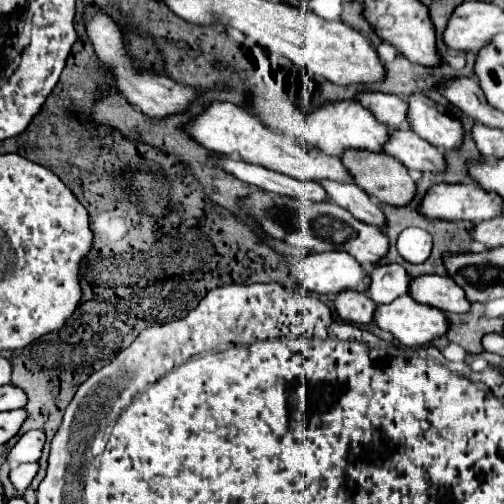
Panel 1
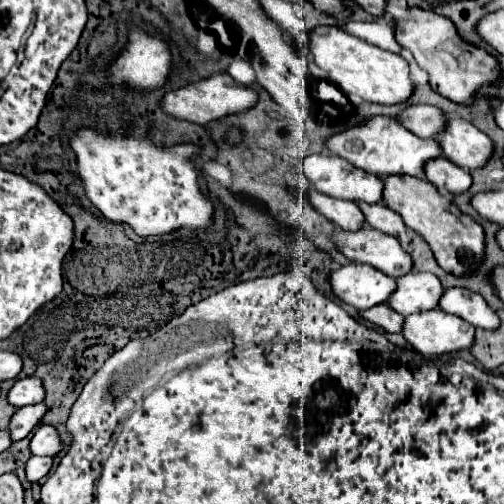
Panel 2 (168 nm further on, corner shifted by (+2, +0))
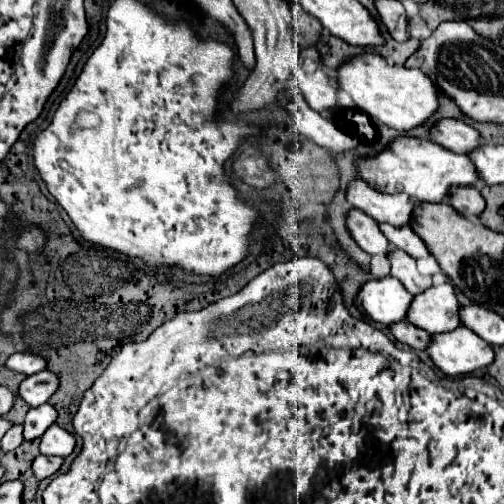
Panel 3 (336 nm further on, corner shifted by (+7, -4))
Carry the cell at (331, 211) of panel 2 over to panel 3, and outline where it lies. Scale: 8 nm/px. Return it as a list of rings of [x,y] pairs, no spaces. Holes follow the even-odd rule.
[[[353,210],[347,216],[347,228],[353,236],[353,240],[367,252],[367,254],[377,254],[377,256],[387,256],[391,252],[389,240],[383,236],[379,230],[379,222],[367,216],[361,210]]]

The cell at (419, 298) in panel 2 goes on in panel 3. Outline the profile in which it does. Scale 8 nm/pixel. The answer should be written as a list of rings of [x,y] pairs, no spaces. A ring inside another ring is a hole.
[[[451,284],[431,286],[415,296],[409,310],[409,322],[431,334],[451,332],[461,326],[459,308],[461,304]]]

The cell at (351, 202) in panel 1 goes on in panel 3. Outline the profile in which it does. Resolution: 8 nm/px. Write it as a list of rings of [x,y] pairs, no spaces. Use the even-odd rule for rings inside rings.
[[[381,224],[381,232],[387,236],[387,240],[399,248],[399,250],[405,250],[407,254],[411,254],[413,258],[423,258],[423,256],[429,256],[429,248],[425,246],[425,242],[413,232],[411,226],[405,226],[405,228],[393,228],[389,224]]]

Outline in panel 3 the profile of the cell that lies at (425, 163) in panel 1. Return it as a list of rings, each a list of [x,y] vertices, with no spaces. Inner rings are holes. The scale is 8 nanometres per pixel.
[[[457,188],[453,190],[453,196],[449,202],[459,214],[481,216],[485,210],[485,198],[477,188]]]

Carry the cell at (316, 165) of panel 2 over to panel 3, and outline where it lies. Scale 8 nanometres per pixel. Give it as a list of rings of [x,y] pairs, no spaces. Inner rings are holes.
[[[353,180],[347,190],[347,200],[375,218],[377,222],[387,222],[395,228],[409,226],[415,218],[417,200],[405,194],[383,194],[371,188],[365,180]]]

